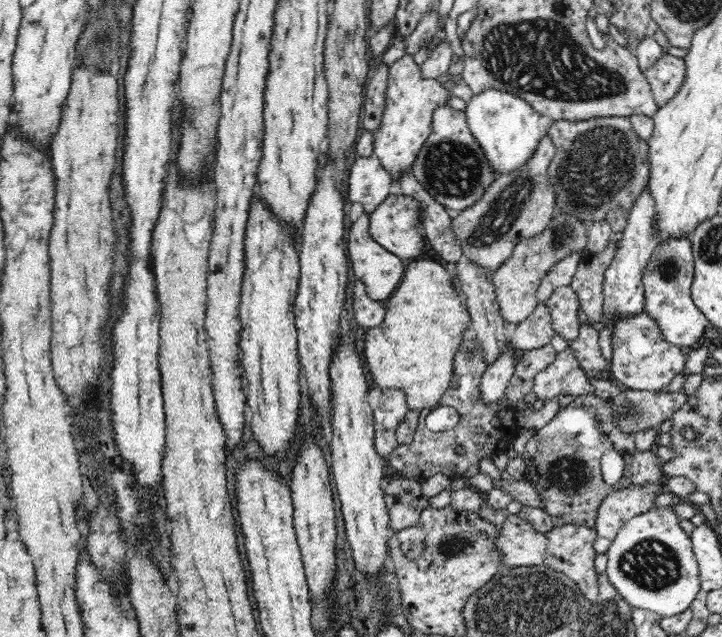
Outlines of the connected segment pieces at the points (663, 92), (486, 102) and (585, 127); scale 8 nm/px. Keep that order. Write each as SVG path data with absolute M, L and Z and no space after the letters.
M668 53L662 55L656 63L644 72L654 99L659 107L665 106L684 84L686 64L683 58Z
M489 89L474 95L467 103L465 114L468 127L474 139L480 143L496 177L520 170L524 162L528 162L530 156L536 153L543 138L544 130L540 126L540 114L514 93Z
M626 117L559 120L548 128L556 153L548 167L548 184L555 188L556 212L591 224L606 220L620 234L632 206L649 181L648 145L636 136Z

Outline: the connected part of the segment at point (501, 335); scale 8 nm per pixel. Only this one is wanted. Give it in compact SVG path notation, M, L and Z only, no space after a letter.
M471 260L456 262L451 267L451 271L458 277L460 292L464 296L467 310L471 316L469 328L464 336L478 340L480 349L484 351L485 364L490 366L507 350L506 332L509 330L500 314L499 304L494 294L494 287L491 283L492 272L474 264Z

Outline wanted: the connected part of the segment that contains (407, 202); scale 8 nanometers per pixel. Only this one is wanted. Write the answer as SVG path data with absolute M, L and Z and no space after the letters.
M388 195L387 200L380 204L374 212L370 214L369 220L369 234L388 252L399 256L405 261L414 260L414 258L422 254L424 250L424 242L426 237L422 237L416 231L418 222L422 220L422 211L420 211L420 203L412 199L412 196L402 195Z

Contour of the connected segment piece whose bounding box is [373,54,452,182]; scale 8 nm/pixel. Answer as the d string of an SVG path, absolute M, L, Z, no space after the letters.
M410 54L398 58L389 68L386 108L380 128L374 133L373 154L387 169L394 182L400 182L402 174L412 171L416 156L432 133L434 112L452 97L450 91L436 79L424 80L421 66L416 64Z

